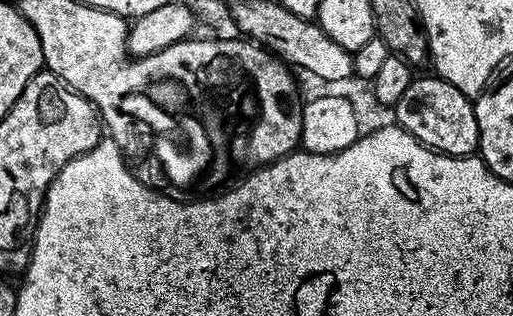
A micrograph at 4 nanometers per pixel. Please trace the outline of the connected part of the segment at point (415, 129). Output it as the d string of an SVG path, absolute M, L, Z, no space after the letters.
M438 76L412 77L407 96L394 104L394 121L402 130L414 136L422 146L439 154L451 154L455 158L474 155L479 148L479 129L475 104L453 84Z

